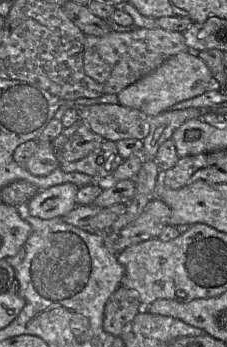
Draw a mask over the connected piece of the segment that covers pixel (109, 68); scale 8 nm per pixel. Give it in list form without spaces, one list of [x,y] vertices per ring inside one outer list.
[[[137,27],[128,32],[111,30],[103,36],[85,35],[84,71],[102,86],[105,94],[117,95],[127,86],[153,72],[171,56],[188,50],[183,33],[159,27]]]

